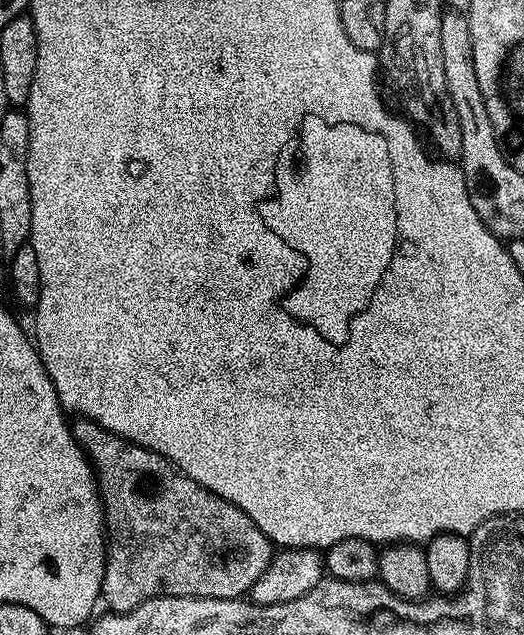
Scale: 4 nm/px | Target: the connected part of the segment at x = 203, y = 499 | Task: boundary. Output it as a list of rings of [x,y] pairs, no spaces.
[[[79,417],[74,421],[70,424],[71,436],[87,456],[99,487],[99,500],[103,502],[107,560],[101,599],[104,604],[107,602],[108,612],[132,611],[137,605],[162,595],[237,599],[250,592],[253,581],[269,569],[273,544],[249,516],[193,481],[193,477],[174,467],[165,457],[105,430],[93,419]]]

